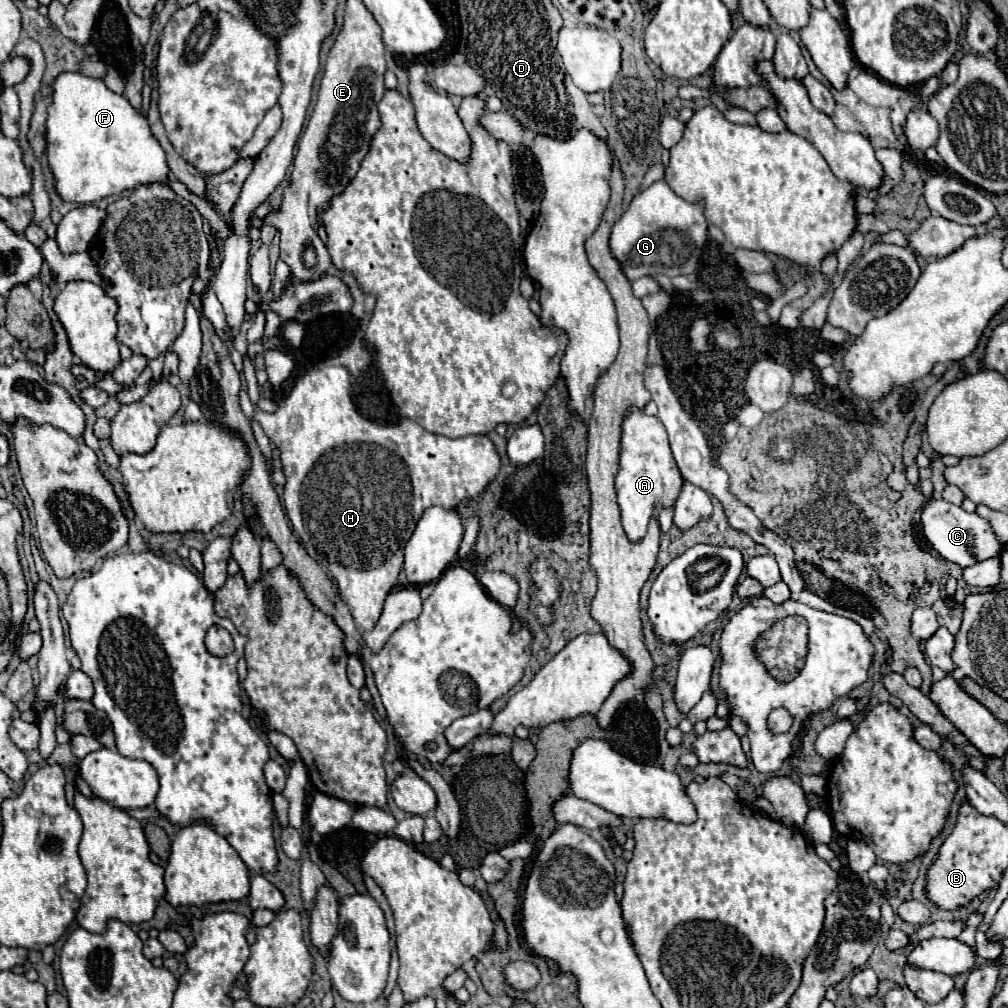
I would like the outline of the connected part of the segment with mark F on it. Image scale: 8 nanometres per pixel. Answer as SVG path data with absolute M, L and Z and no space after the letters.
M63 72L53 82L53 104L47 112L47 156L61 198L71 202L95 202L105 196L117 196L125 190L133 190L139 184L169 184L167 156L151 134L145 114L135 110L125 96L111 92L103 80Z

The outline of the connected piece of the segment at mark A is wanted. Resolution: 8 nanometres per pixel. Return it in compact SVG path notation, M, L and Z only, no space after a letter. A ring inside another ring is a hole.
M635 408L629 410L623 424L619 464L621 464L621 470L615 478L615 486L617 486L621 516L623 516L623 528L629 540L639 542L647 532L647 524L651 516L661 506L673 506L683 486L683 476L675 464L675 458L669 448L667 432L659 418L647 416Z

